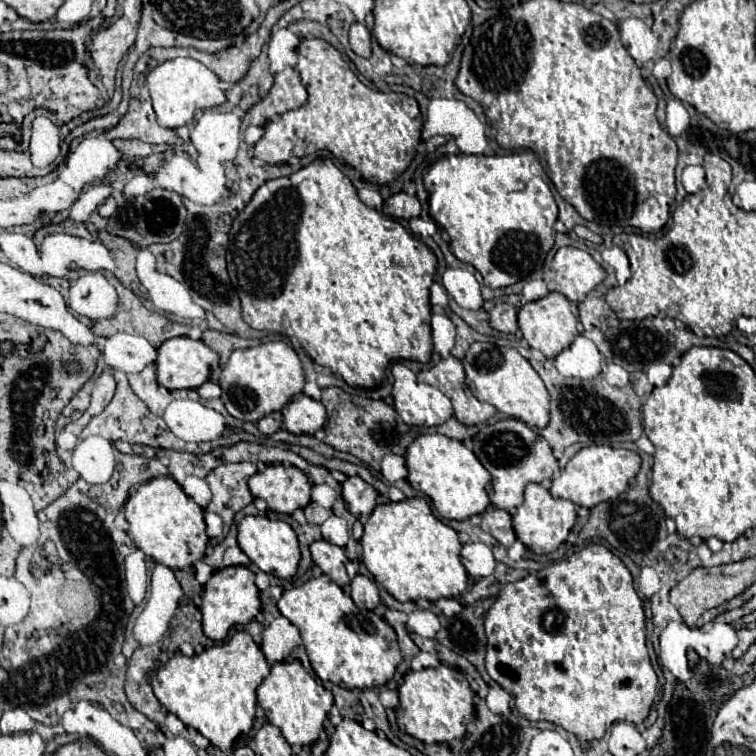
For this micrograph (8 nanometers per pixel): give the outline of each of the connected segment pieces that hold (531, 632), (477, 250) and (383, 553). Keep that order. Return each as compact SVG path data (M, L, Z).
M592 543L592 545L584 547L582 551L570 555L568 559L552 563L534 575L526 575L524 579L520 579L516 583L506 583L500 589L498 599L494 601L494 605L490 607L490 611L486 615L486 637L488 637L488 651L486 651L488 675L514 697L518 713L530 721L550 721L554 725L560 725L568 733L576 735L580 741L594 741L594 739L600 739L614 721L642 723L648 717L648 711L650 711L652 701L658 691L658 677L656 677L656 671L648 657L642 599L638 597L638 593L634 589L634 581L632 581L630 571L626 569L626 565L614 553L610 553L604 545Z
M532 151L510 155L446 155L423 176L424 187L430 193L430 217L450 235L452 253L476 267L488 287L508 287L528 279L542 269L548 251L554 245L554 223L558 205L548 183L542 177L542 165Z
M424 497L376 505L364 523L360 545L366 569L398 601L458 597L468 587L468 573L460 561L462 545L458 533L434 517Z

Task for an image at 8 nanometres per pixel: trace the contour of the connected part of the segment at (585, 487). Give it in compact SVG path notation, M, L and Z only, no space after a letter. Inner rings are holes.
M590 445L590 447L580 449L568 461L568 465L562 469L560 477L556 477L552 481L550 493L552 493L552 497L570 499L580 507L592 509L594 505L608 501L608 499L616 499L622 491L626 491L630 485L630 479L638 475L640 463L642 463L642 459L636 451L614 449L608 445Z

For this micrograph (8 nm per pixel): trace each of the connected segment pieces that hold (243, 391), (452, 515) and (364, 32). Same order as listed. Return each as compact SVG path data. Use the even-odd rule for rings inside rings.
M268 341L250 349L236 349L220 375L222 401L228 413L236 419L258 421L274 411L280 411L294 395L302 393L304 371L296 351L284 341Z
M438 433L420 435L408 447L404 459L408 467L408 477L406 477L408 483L414 489L428 495L442 517L464 521L470 519L472 515L484 513L490 507L486 487L492 481L492 475L476 459L476 455L470 449L466 449L460 441Z
M354 23L350 27L350 47L360 57L372 55L372 35L362 23Z

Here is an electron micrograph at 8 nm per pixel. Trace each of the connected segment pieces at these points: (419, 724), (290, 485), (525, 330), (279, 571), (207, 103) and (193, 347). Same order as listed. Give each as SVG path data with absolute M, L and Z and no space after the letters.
M438 665L434 669L410 671L404 683L398 687L400 709L396 711L398 727L424 741L424 743L450 743L466 735L466 727L474 713L474 691L470 689L464 673L450 665Z
M268 465L262 473L250 477L248 487L276 513L292 513L310 503L312 483L298 467Z
M548 293L546 297L524 303L518 309L518 327L532 349L542 351L546 357L556 357L578 337L578 319L570 311L570 301L562 293Z
M266 515L244 517L238 523L238 545L250 557L250 561L266 573L272 573L282 579L288 579L296 573L296 567L300 561L300 549L298 549L296 533L286 521L268 519Z
M176 57L176 59L164 61L162 65L158 65L156 69L148 73L146 83L150 89L158 123L170 129L190 125L198 109L210 109L226 101L224 91L220 89L218 75L214 75L208 67L204 67L200 61L190 59L190 57Z
M172 337L158 347L156 377L166 389L198 389L208 381L212 365L218 365L218 353L204 341L190 337Z

